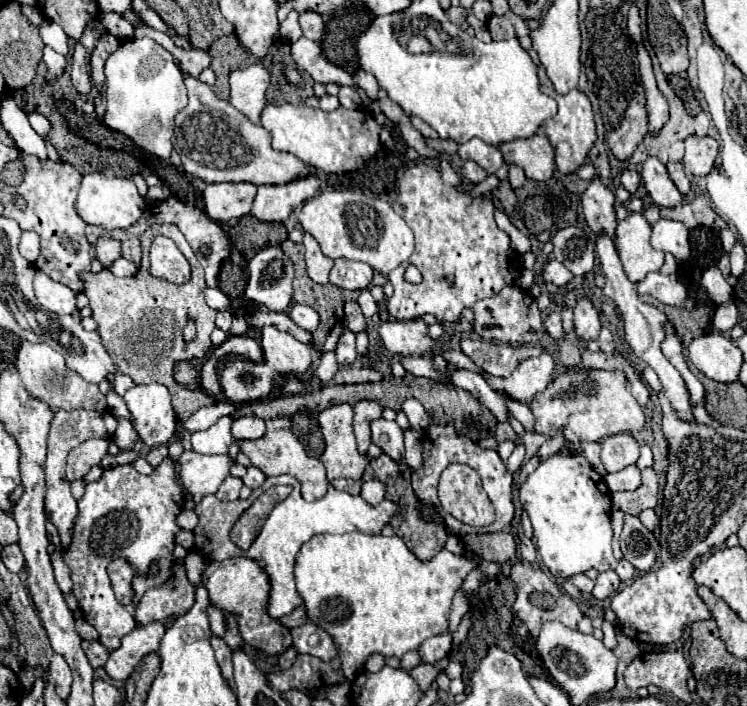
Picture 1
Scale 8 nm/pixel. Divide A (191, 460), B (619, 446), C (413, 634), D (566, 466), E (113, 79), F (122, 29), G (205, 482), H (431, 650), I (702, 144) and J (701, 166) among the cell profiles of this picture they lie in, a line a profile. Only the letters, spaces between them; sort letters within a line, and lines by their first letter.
A G
B
C
D
E
F
H
I J

